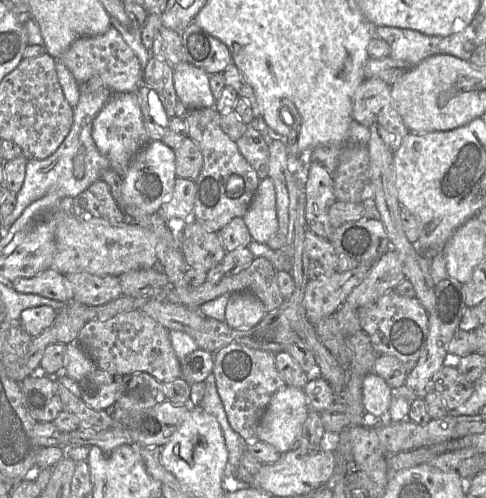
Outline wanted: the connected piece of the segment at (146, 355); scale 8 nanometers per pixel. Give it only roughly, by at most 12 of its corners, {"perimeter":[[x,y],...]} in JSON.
{"perimeter":[[140,310],[88,321],[96,367],[181,378],[169,330]]}

